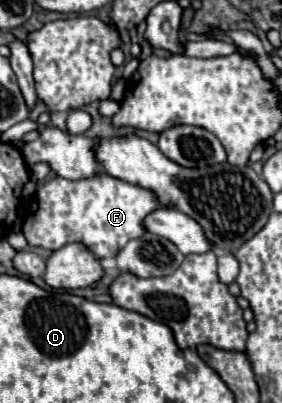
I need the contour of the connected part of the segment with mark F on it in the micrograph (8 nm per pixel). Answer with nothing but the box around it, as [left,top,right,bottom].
[21,172,173,260]

